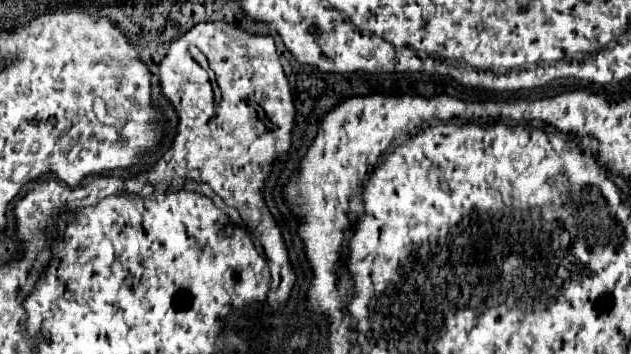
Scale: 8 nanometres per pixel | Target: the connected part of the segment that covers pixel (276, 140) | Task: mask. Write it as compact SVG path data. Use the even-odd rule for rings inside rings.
M200 22L170 46L166 58L160 64L160 84L164 96L178 112L178 134L170 150L166 150L150 170L142 172L142 176L148 178L148 184L158 186L160 190L184 184L188 180L210 184L210 188L224 200L226 206L232 206L240 212L244 226L262 244L270 268L278 272L280 278L274 296L286 302L294 284L294 272L284 248L280 226L270 216L260 192L274 158L290 148L290 134L296 114L290 84L280 66L272 36L254 36L228 22Z

